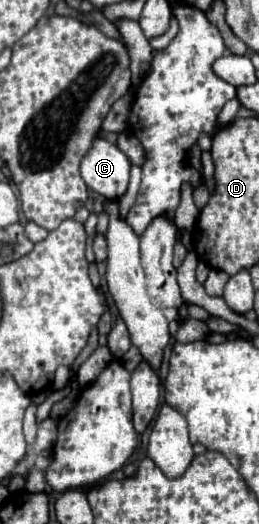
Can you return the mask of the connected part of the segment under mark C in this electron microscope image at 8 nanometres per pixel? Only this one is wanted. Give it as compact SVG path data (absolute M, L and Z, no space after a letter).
M98 137L90 153L80 163L84 183L104 195L108 201L120 201L130 181L130 159L118 149L118 145Z

